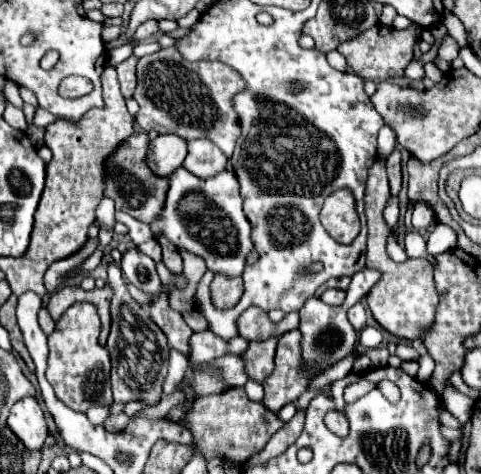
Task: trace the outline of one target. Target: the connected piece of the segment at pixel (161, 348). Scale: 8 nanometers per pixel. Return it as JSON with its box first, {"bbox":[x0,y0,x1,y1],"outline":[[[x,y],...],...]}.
{"bbox":[107,264,169,404],"outline":[[[119,264],[108,265],[107,284],[113,288],[111,298],[111,334],[107,340],[107,350],[111,354],[111,386],[115,402],[131,402],[145,400],[149,404],[159,404],[159,396],[163,392],[163,380],[167,376],[169,364],[169,346],[165,334],[151,322],[147,310],[135,302],[127,290],[123,272]]]}

